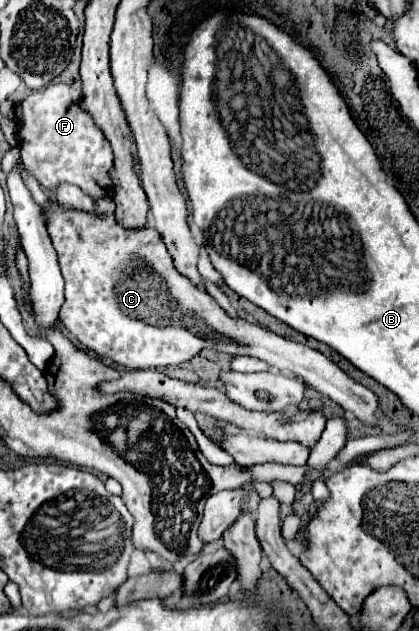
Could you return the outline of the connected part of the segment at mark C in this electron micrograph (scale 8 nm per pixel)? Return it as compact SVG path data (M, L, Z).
M53 200L43 206L43 216L51 242L57 250L61 274L65 278L65 302L59 310L59 320L83 348L93 350L101 358L109 358L111 362L127 370L149 370L185 364L203 348L213 348L231 356L253 356L267 362L279 374L303 380L309 388L331 398L345 412L351 412L365 426L377 426L375 412L379 410L379 402L369 388L351 380L335 362L325 358L319 350L287 340L243 318L231 318L205 290L195 286L175 268L173 258L169 256L163 238L155 228L125 228L115 220L115 214L91 214L85 210L71 210L59 206Z

